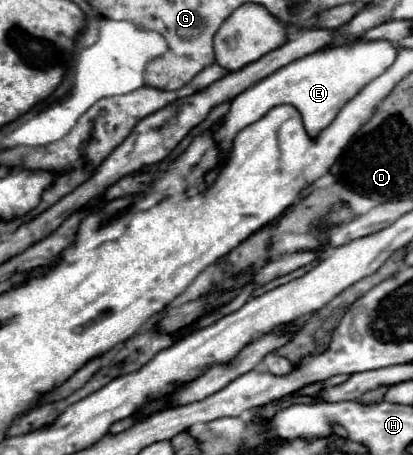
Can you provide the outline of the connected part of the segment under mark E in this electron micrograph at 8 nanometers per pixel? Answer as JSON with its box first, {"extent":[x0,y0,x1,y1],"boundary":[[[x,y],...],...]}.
{"extent":[214,40,396,152],"boundary":[[[380,40],[380,42],[354,42],[348,46],[328,48],[314,54],[308,54],[300,60],[294,60],[292,64],[276,70],[272,76],[266,76],[252,88],[244,90],[232,100],[230,112],[222,118],[220,128],[214,132],[216,142],[220,144],[222,152],[228,152],[232,138],[246,128],[248,124],[260,120],[270,108],[278,104],[292,104],[302,112],[306,132],[314,138],[320,130],[324,130],[334,118],[336,112],[352,98],[368,80],[380,76],[384,68],[392,64],[396,58],[396,46],[392,42]]]}

